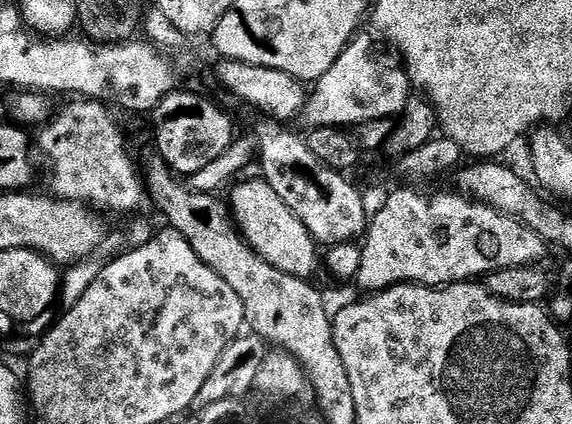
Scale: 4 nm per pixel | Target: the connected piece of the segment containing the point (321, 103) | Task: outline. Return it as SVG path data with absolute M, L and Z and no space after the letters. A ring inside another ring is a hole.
M353 38L352 42L344 48L344 51L338 57L338 61L334 61L334 65L330 65L330 69L326 69L324 76L316 80L314 84L316 92L314 90L311 92L304 107L302 122L305 123L305 128L343 127L345 129L356 129L359 128L360 124L369 123L375 119L392 119L399 116L408 106L410 102L410 96L408 96L410 80L407 70L400 65L395 67L390 60L383 59L372 48L370 40L360 38Z

